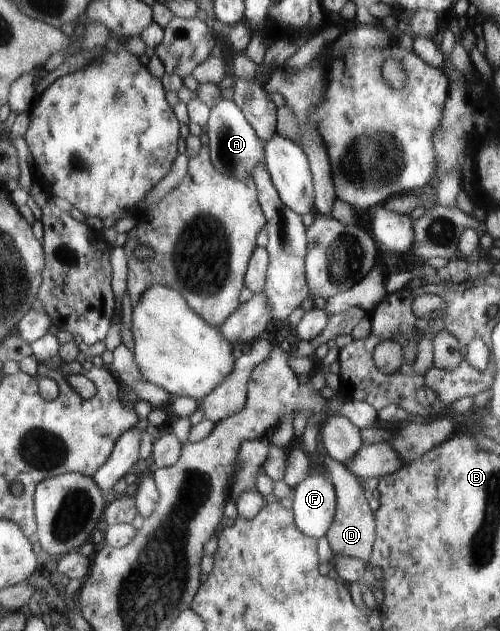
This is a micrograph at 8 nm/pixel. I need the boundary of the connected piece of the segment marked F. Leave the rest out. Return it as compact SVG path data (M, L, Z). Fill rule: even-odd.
M311 472L292 491L297 527L319 539L326 535L336 514L335 488L321 474Z

